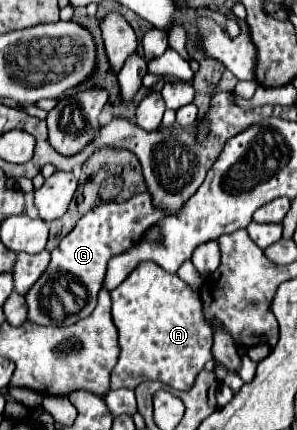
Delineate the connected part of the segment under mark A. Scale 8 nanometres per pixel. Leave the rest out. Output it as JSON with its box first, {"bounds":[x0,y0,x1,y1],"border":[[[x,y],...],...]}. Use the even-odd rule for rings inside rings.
{"bounds":[110,262,212,390],"border":[[[142,262],[134,268],[128,278],[110,292],[112,296],[112,320],[118,328],[120,354],[118,364],[112,370],[110,390],[118,388],[136,388],[142,382],[158,380],[176,390],[188,390],[194,384],[196,374],[204,368],[208,360],[212,360],[212,328],[204,320],[202,302],[196,292],[188,284],[184,284],[178,276],[164,272],[156,262]]]}

